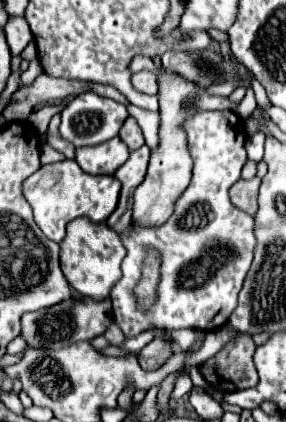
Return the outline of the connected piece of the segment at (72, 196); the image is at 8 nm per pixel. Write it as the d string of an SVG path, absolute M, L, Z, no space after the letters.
M75 160L41 166L23 182L23 194L33 208L35 222L53 242L61 242L65 238L65 226L79 216L87 216L93 222L105 222L117 206L119 190L119 180L115 180L113 176L91 176L83 172Z

